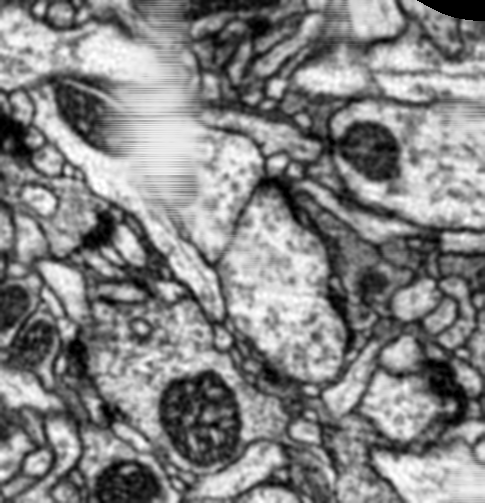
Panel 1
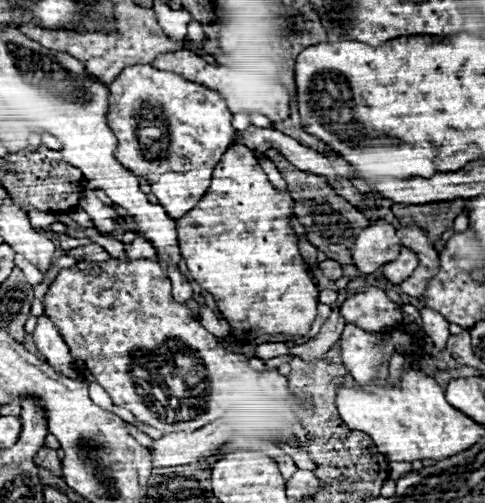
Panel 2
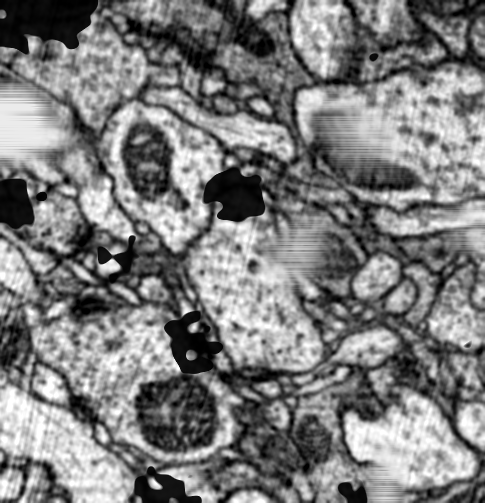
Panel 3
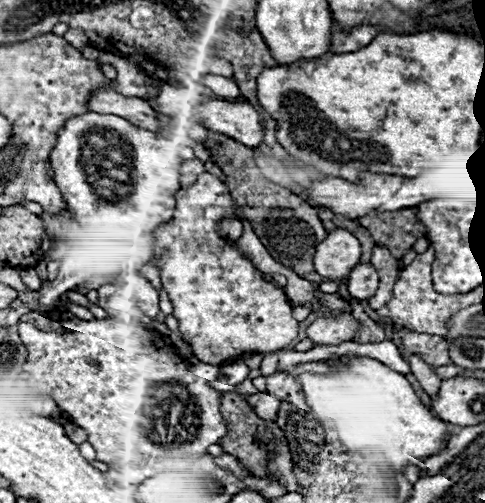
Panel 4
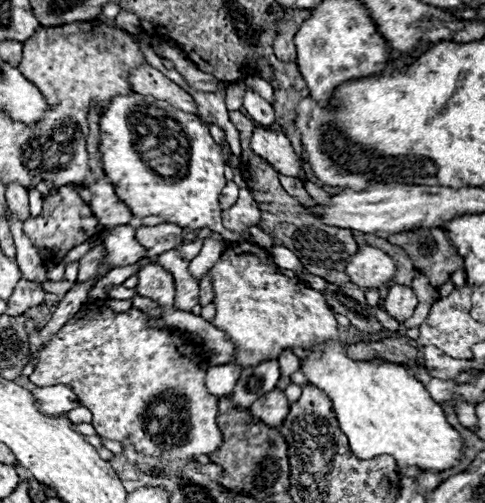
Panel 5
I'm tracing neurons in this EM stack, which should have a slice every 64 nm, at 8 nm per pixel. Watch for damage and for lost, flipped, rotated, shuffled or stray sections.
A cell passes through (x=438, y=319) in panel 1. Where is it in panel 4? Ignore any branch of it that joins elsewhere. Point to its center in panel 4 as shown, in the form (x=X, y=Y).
(x=363, y=282)

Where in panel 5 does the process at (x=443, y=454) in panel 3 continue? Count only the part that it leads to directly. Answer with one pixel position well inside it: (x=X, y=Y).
(x=384, y=410)

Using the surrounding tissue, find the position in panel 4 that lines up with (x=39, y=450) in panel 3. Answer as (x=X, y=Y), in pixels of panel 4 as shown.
(x=29, y=468)

